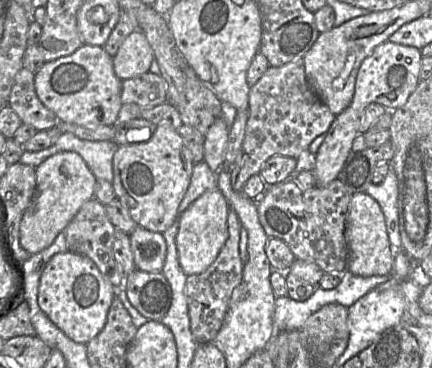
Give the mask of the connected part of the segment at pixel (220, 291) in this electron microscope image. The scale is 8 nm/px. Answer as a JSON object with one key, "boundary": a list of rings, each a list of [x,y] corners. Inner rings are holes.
{"boundary":[[[229,207],[228,238],[216,260],[202,273],[189,275],[186,280],[185,295],[190,319],[190,330],[198,344],[212,342],[222,327],[234,289],[243,278],[244,264],[240,258],[239,242],[241,223],[235,210]]]}

